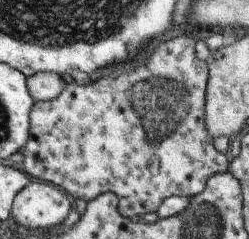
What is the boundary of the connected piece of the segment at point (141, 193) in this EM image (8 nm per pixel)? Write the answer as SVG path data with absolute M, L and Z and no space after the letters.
M189 32L178 35L173 39L159 43L153 48L152 54L146 59L146 63L138 61L136 69L130 69L130 73L118 73L114 77L101 76L89 85L78 85L68 81L64 91L52 101L39 101L31 111L31 138L30 141L20 151L24 155L22 162L24 171L38 181L49 181L62 187L72 195L74 199L84 199L90 203L93 199L107 192L112 192L117 197L119 211L127 217L140 217L144 213L158 211L159 205L164 198L170 196L188 196L191 198L201 191L204 191L205 183L212 174L223 172L229 164L227 152L218 152L212 146L212 137L209 137L205 120L205 85L207 84L207 65L206 62L196 59L194 46L196 38Z

